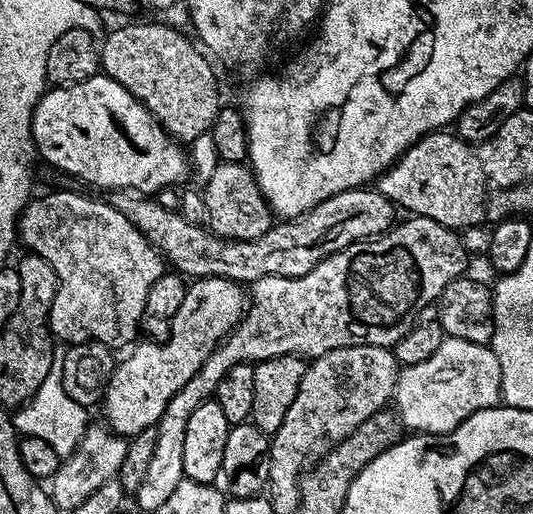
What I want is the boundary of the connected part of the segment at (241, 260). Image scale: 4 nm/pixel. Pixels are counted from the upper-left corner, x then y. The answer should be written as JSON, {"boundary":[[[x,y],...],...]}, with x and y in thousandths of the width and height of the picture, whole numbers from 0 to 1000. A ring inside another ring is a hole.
{"boundary":[[[681,362],[645,370],[600,393],[553,428],[516,434],[488,463],[471,467],[424,467],[377,436],[355,436],[340,411],[295,397],[295,387],[276,385],[242,370],[212,375],[210,395],[270,463],[304,498],[325,527],[349,541],[411,537],[441,545],[456,556],[475,556],[488,541],[505,537],[568,537],[608,502],[645,486],[677,467],[700,467],[730,451],[743,434],[743,401],[700,364]]]}

